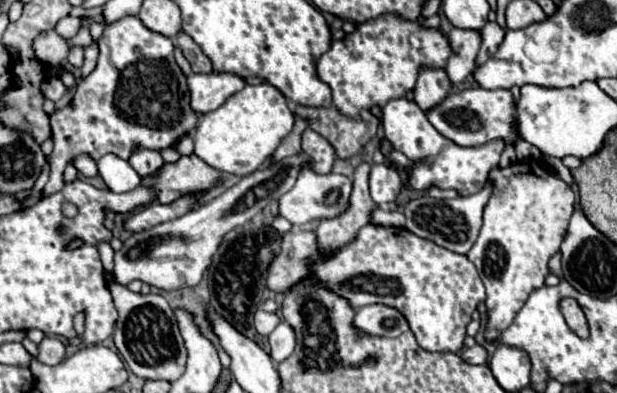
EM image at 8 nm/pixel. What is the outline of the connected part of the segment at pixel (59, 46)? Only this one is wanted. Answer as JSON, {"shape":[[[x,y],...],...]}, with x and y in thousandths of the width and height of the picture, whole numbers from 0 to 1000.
{"shape":[[[88,74],[68,84],[55,104],[55,125],[58,125],[58,140],[81,165],[94,165],[94,160],[107,155],[110,135],[113,135],[110,104],[100,89],[94,89]]]}

